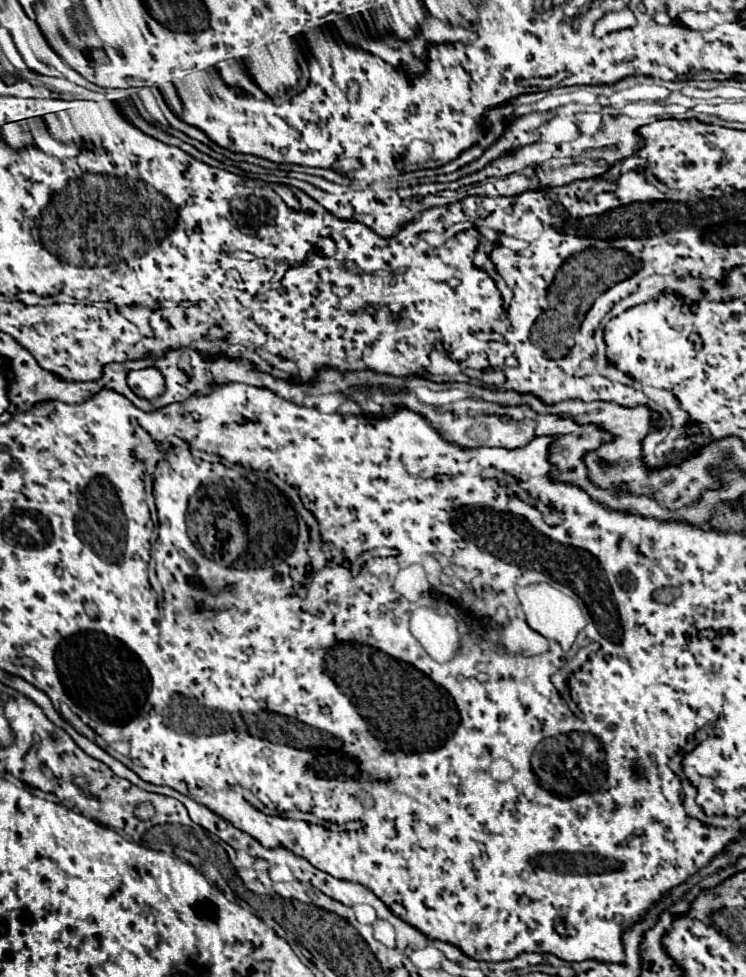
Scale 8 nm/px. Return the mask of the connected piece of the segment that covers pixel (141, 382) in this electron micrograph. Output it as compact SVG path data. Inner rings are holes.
M155 367L129 371L127 381L129 381L129 387L131 387L137 395L147 397L147 399L153 399L153 397L161 395L161 393L163 393L163 387L165 387L161 371L155 369Z

